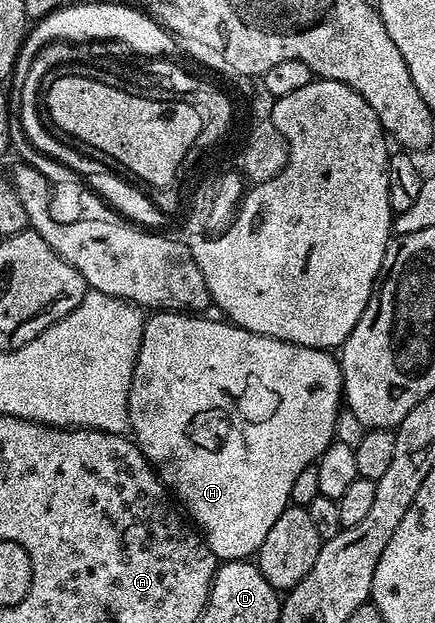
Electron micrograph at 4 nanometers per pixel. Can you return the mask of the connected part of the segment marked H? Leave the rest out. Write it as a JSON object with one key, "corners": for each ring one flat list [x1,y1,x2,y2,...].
{"corners":[[158,311,145,318,140,351,134,364,128,395,129,432,132,434,134,444,150,460,162,484,173,494,177,504,188,514,189,520,200,530,207,547,212,550,219,562,245,561,257,554,264,543,264,535,272,531,272,523,276,523,276,519,280,519,282,512,290,505,292,479,296,479,296,475,300,475,304,467,315,464,319,455,330,446,331,441,335,440,340,406,344,401,342,366,333,352,293,345,275,337,253,333,238,325,231,325,225,319,209,321,202,316,206,315,191,315,186,311]]}

